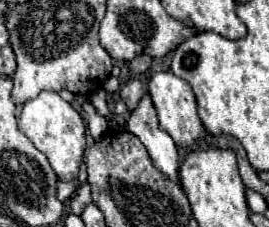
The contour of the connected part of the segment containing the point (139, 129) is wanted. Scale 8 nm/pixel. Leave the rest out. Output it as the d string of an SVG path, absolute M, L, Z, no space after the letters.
M147 94L131 112L131 118L127 120L127 130L143 142L157 170L165 178L179 182L179 154L175 142L171 142L169 134L163 134L163 130L159 130L155 108L151 106L151 98L147 98Z

